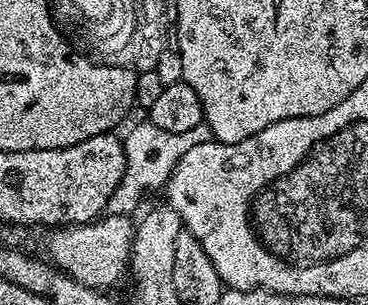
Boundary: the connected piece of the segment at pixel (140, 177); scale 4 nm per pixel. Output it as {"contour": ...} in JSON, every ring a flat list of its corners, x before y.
{"contour":[[142,119,139,125,132,126,122,137,126,166,124,175,110,200,109,212,114,215,133,214,133,209,141,203,142,196,149,189,161,190,165,186,180,158,188,151,192,151,192,147,209,140,211,140,210,128,205,123,192,127,192,131,179,133,160,131,160,127,153,125,149,119]]}

